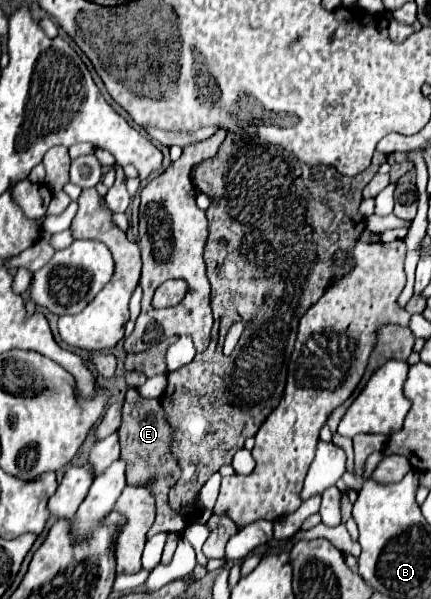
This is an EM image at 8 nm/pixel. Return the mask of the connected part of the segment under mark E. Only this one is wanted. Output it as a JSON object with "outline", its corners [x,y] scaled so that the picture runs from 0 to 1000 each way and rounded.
{"outline":[[[299,648],[285,674],[285,705],[276,711],[276,738],[281,738],[281,761],[295,765],[295,808],[341,808],[364,831],[364,865],[346,885],[346,895],[364,888],[420,888],[429,881],[429,865],[411,851],[387,841],[392,815],[415,801],[420,781],[411,761],[397,755],[401,715],[383,698],[383,684],[374,668],[341,668],[327,664],[318,648]]]}

